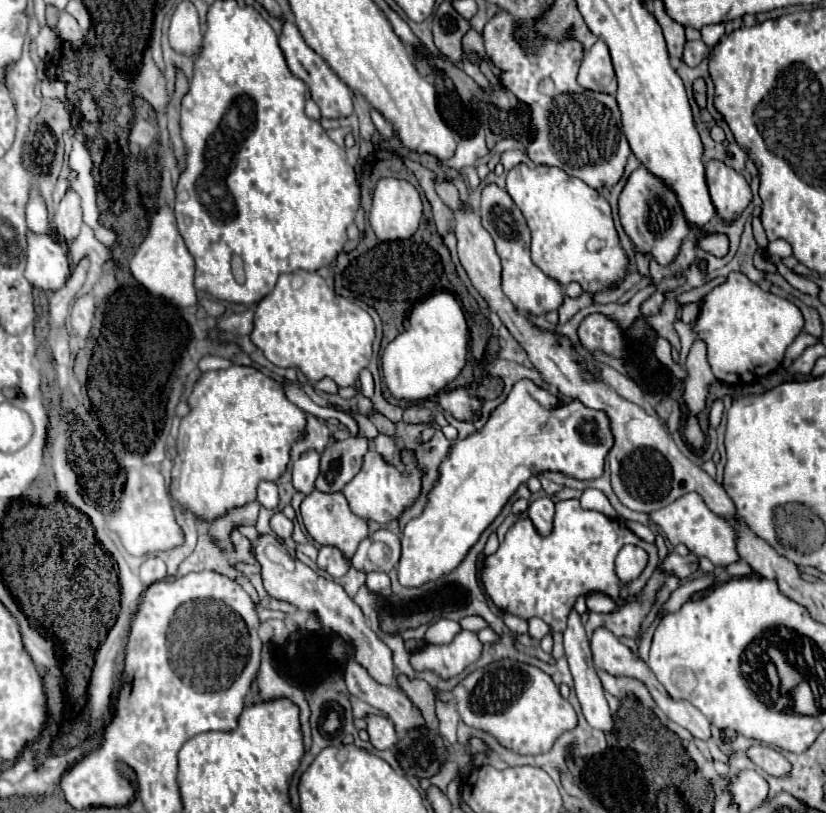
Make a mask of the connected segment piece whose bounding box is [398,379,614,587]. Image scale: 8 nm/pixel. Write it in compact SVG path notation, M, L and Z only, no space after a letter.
M528 379L518 381L510 391L508 399L486 421L484 429L468 435L462 441L454 441L448 457L440 463L438 481L428 493L422 515L408 521L402 531L402 559L398 565L400 583L406 587L420 587L450 573L450 569L456 569L462 557L478 541L482 531L502 511L518 485L526 483L532 475L542 471L562 471L576 479L600 477L604 473L604 459L612 447L612 441L614 439L610 433L610 421L602 411L588 409L578 401L562 403Z

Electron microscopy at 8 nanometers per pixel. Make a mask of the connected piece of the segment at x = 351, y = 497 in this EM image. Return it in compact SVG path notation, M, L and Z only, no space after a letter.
M368 451L364 455L360 473L342 491L350 503L350 509L358 517L372 519L376 523L390 523L392 519L398 519L398 515L408 505L412 505L420 495L420 477L422 477L422 473L416 467L416 459L410 451L402 451L402 465L404 465L404 471L400 471L400 467L394 463L386 463L380 453Z

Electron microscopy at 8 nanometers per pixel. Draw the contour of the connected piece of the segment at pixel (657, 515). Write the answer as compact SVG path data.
M686 493L678 501L650 513L650 519L664 531L664 535L668 537L668 541L674 547L684 543L694 555L708 557L714 565L730 565L730 563L740 559L738 553L736 553L734 521L726 521L726 519L720 519L718 515L714 515L706 507L702 497L698 497L696 493Z

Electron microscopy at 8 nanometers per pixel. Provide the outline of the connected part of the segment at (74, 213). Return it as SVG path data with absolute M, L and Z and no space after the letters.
M66 191L64 199L60 201L56 215L54 215L54 225L58 235L66 239L66 243L74 241L80 233L82 227L82 209L78 203L78 195L72 191Z

